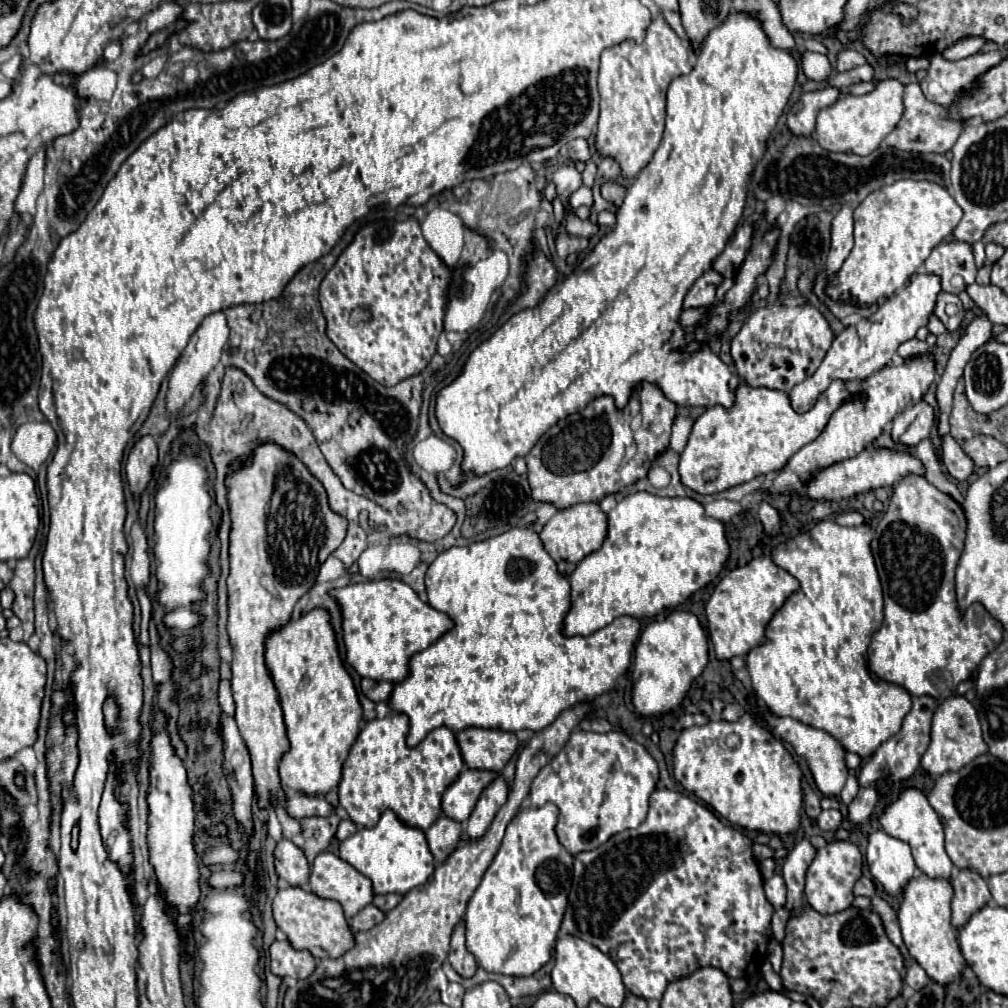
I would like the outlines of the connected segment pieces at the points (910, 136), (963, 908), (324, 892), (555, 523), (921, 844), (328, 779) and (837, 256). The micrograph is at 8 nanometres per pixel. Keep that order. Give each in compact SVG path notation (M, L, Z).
M913 82L913 84L905 86L903 102L905 102L905 112L903 112L901 120L897 122L895 130L891 130L891 134L887 134L887 138L885 138L887 144L891 144L897 150L923 152L923 154L925 152L945 154L947 150L953 148L953 144L957 142L965 122L955 122L955 118L951 118L951 108L929 102L921 92L919 82Z
M961 870L957 878L951 880L951 884L955 890L955 896L951 902L951 908L953 908L951 924L955 928L961 928L963 924L969 922L971 914L981 910L991 900L991 892L987 888L987 882L971 870Z
M321 852L311 868L309 886L319 898L337 900L347 920L373 900L373 886L367 876L331 852Z
M589 502L589 504L577 504L573 508L567 510L559 510L543 528L543 532L539 534L547 554L559 562L559 560L567 560L567 562L581 562L587 554L599 550L599 546L603 544L603 538L607 536L607 514L599 508L597 502Z
M905 788L901 790L901 794L897 796L895 802L891 802L889 806L885 806L885 810L879 816L881 826L887 834L907 842L911 846L911 854L913 860L917 864L917 868L921 872L925 872L931 878L951 878L951 870L953 870L953 862L945 852L943 846L943 826L939 816L935 814L935 810L931 808L927 796L917 790L917 788Z
M313 608L311 612L301 614L301 618L297 620L291 618L287 624L273 630L265 638L265 664L279 694L279 704L283 710L285 728L291 742L289 752L281 758L279 764L281 782L289 790L299 790L305 794L327 794L341 780L343 762L359 734L361 722L361 704L357 698L357 690L339 656L335 630L327 608Z
M843 206L831 222L831 250L827 256L827 272L837 272L853 248L853 208Z

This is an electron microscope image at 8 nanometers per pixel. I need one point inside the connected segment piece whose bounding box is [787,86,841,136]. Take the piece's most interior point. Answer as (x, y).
(801, 119)

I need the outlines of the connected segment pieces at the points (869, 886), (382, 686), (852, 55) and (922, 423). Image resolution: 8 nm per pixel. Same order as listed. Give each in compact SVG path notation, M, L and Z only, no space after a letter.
M859 878L857 880L857 884L855 884L855 896L873 896L875 894L875 890L877 890L877 886L875 886L875 882L871 880L871 878Z
M365 678L361 682L361 690L363 694L373 700L373 702L383 702L391 696L391 690L393 690L393 684L391 682L377 682L377 680L371 680L371 678Z
M845 48L845 50L839 52L839 56L837 56L837 66L835 66L835 70L837 70L837 72L847 72L847 70L851 70L851 68L855 68L855 66L865 64L865 62L867 62L867 60L865 60L863 54L859 54L857 50Z
M921 400L905 408L893 420L891 436L895 442L901 442L905 446L915 446L919 440L929 438L933 426L935 426L935 412L925 400Z

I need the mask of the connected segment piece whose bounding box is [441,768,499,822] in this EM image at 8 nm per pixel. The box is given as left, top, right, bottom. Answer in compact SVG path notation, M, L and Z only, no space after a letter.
M463 770L459 778L445 790L443 794L443 814L457 820L465 822L469 814L473 812L481 792L495 780L499 778L499 772L491 770Z

